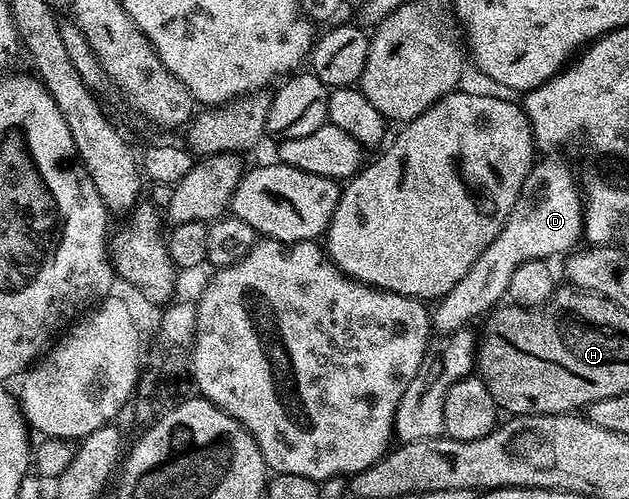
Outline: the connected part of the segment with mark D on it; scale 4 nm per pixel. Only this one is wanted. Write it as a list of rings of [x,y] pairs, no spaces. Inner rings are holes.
[[[554,157],[540,159],[525,176],[525,184],[521,184],[521,192],[517,196],[517,204],[513,204],[513,212],[509,212],[509,220],[505,220],[505,228],[473,260],[469,272],[453,284],[449,293],[444,294],[433,306],[433,326],[440,335],[446,336],[454,330],[466,327],[475,317],[486,315],[504,301],[509,280],[513,272],[521,264],[534,258],[543,261],[551,257],[570,253],[582,239],[583,235],[583,203],[582,187],[578,177],[567,168],[555,162]]]

